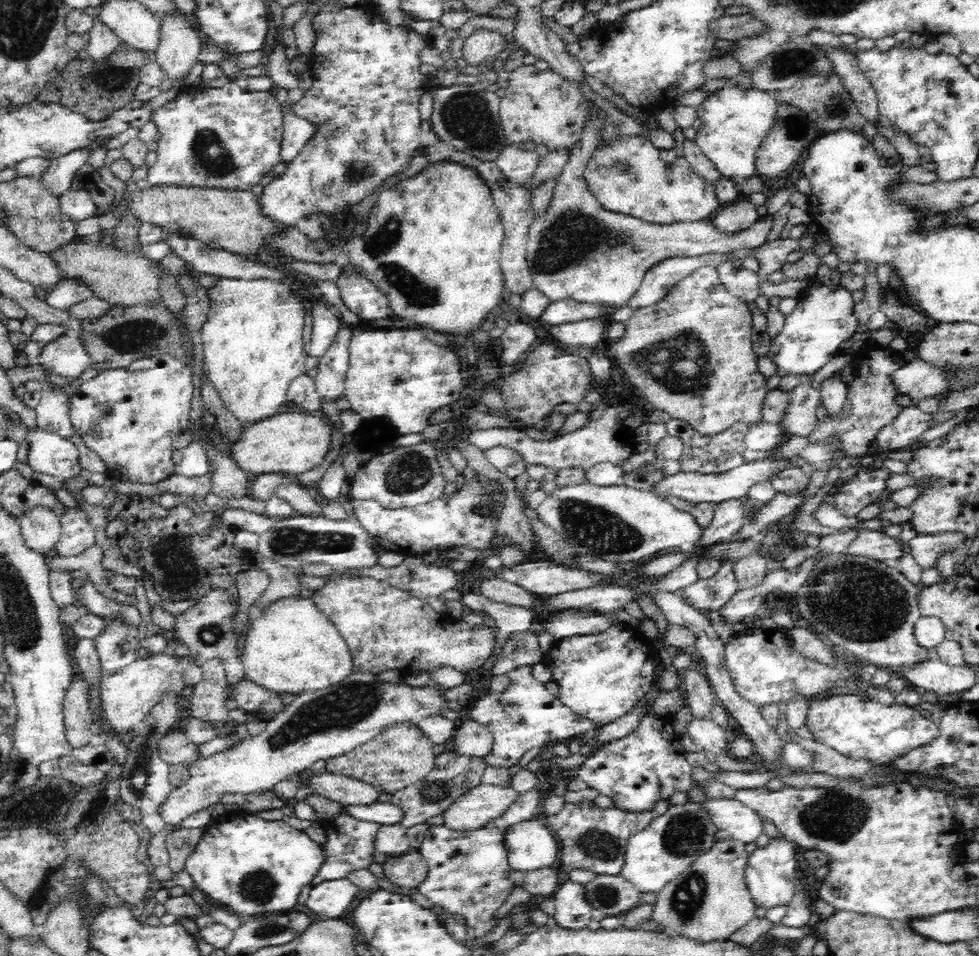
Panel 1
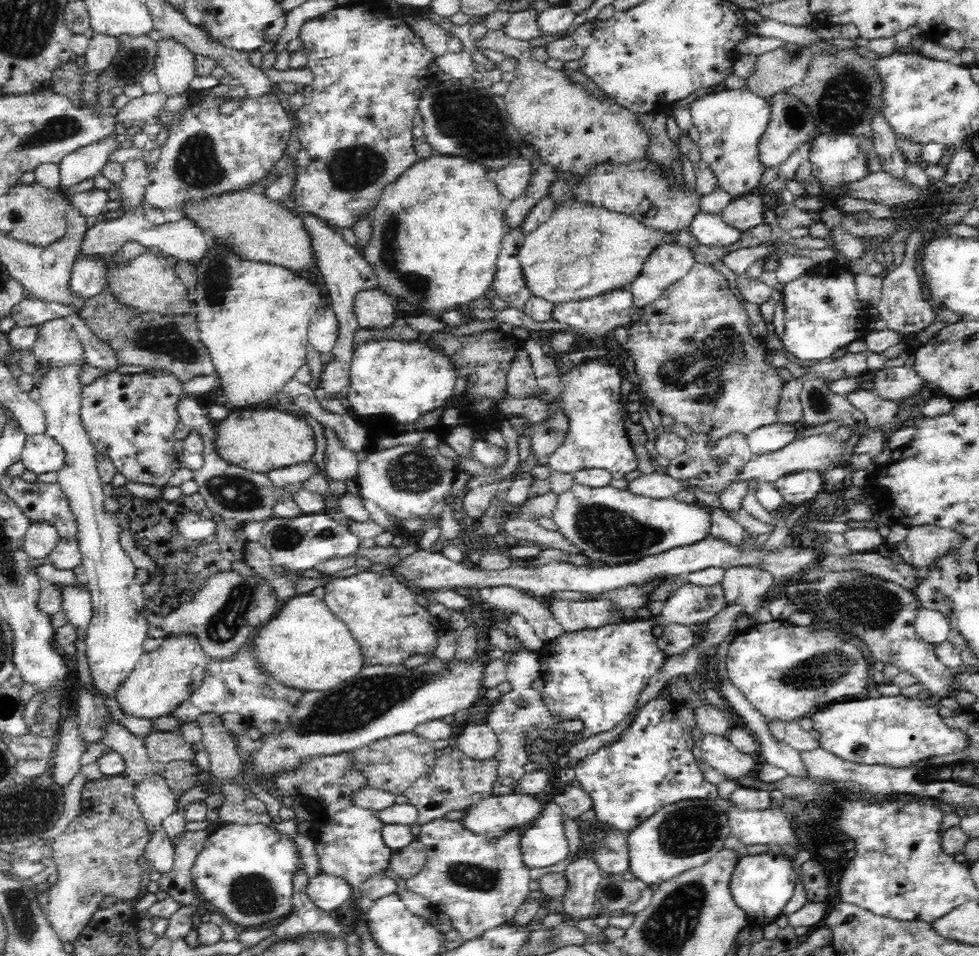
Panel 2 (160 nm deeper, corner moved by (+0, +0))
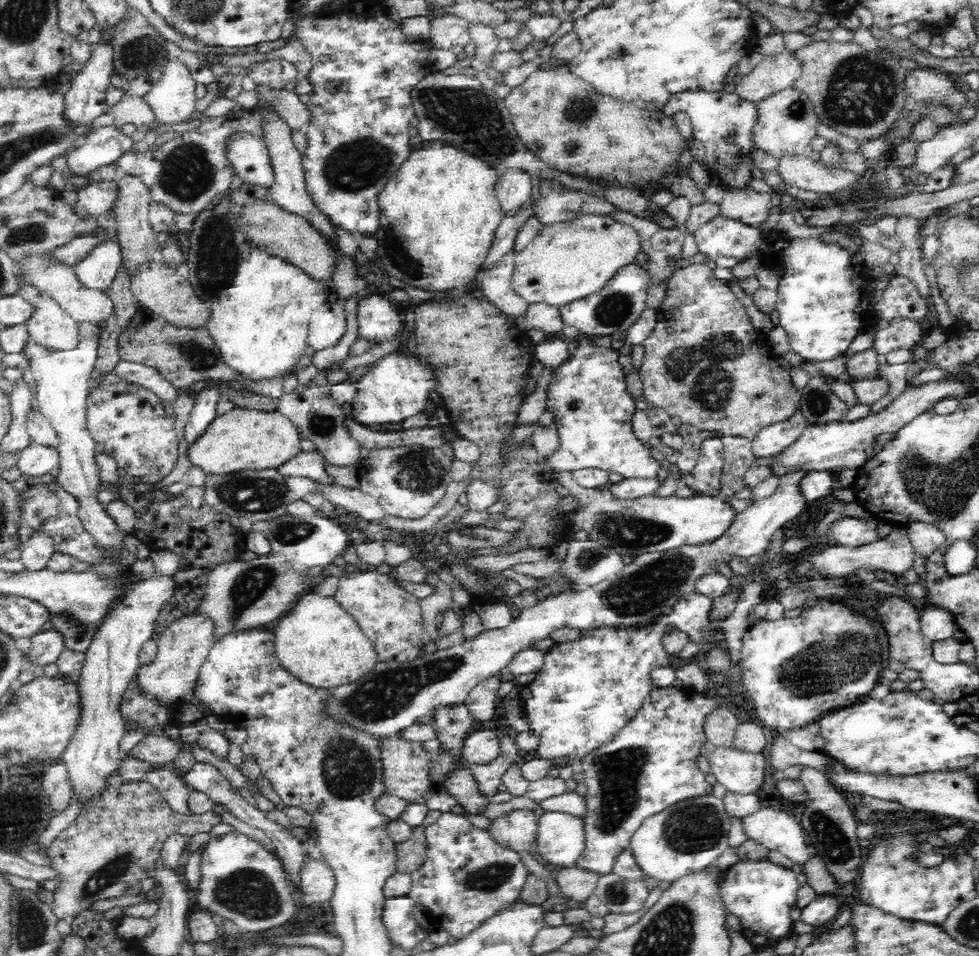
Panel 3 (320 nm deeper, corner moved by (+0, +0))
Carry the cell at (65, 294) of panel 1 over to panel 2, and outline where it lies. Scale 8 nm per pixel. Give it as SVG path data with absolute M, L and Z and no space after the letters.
M80 256L73 264L69 282L69 292L87 301L105 289L105 263L100 259Z

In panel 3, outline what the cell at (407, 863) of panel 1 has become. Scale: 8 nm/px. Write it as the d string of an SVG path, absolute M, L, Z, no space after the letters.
M425 826L413 827L410 838L396 845L396 871L410 875L420 869L427 858L427 850Z

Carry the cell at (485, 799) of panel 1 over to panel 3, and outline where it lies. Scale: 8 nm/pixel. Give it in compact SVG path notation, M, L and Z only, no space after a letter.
M528 808L510 810L508 814L491 820L488 834L492 840L506 848L516 849L519 853L532 854L538 817L537 811Z

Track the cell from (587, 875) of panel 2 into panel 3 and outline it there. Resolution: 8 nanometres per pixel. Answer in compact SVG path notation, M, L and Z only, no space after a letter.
M657 687L644 697L642 706L632 720L625 724L614 740L581 758L586 784L585 845L574 867L592 873L598 879L613 873L614 859L629 844L636 829L644 819L686 799L696 796L712 795L713 788L698 769L696 758L700 748L707 741L703 729L705 714L720 703L705 693L682 687Z

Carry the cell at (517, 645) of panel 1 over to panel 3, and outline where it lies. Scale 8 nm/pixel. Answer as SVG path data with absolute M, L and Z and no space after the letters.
M500 675L490 676L490 678L477 684L476 688L469 692L468 698L464 700L464 704L480 726L492 726L494 724L496 699L499 697L497 692L500 684L502 684Z

